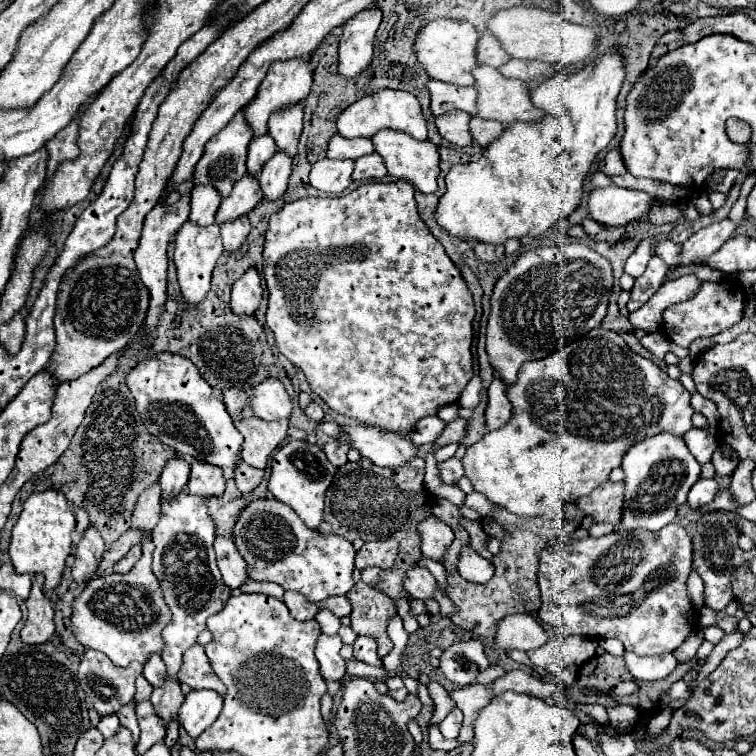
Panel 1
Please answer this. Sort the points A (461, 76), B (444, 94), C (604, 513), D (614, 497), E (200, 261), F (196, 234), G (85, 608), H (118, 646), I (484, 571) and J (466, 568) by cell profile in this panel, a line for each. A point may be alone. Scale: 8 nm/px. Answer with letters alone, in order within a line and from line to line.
A
B
C D
E F
G H
I J

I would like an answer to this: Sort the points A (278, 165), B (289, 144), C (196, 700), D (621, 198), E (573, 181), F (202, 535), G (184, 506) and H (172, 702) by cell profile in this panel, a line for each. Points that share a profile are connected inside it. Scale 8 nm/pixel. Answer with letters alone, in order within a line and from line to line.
A
B
C
D
E
F G
H

